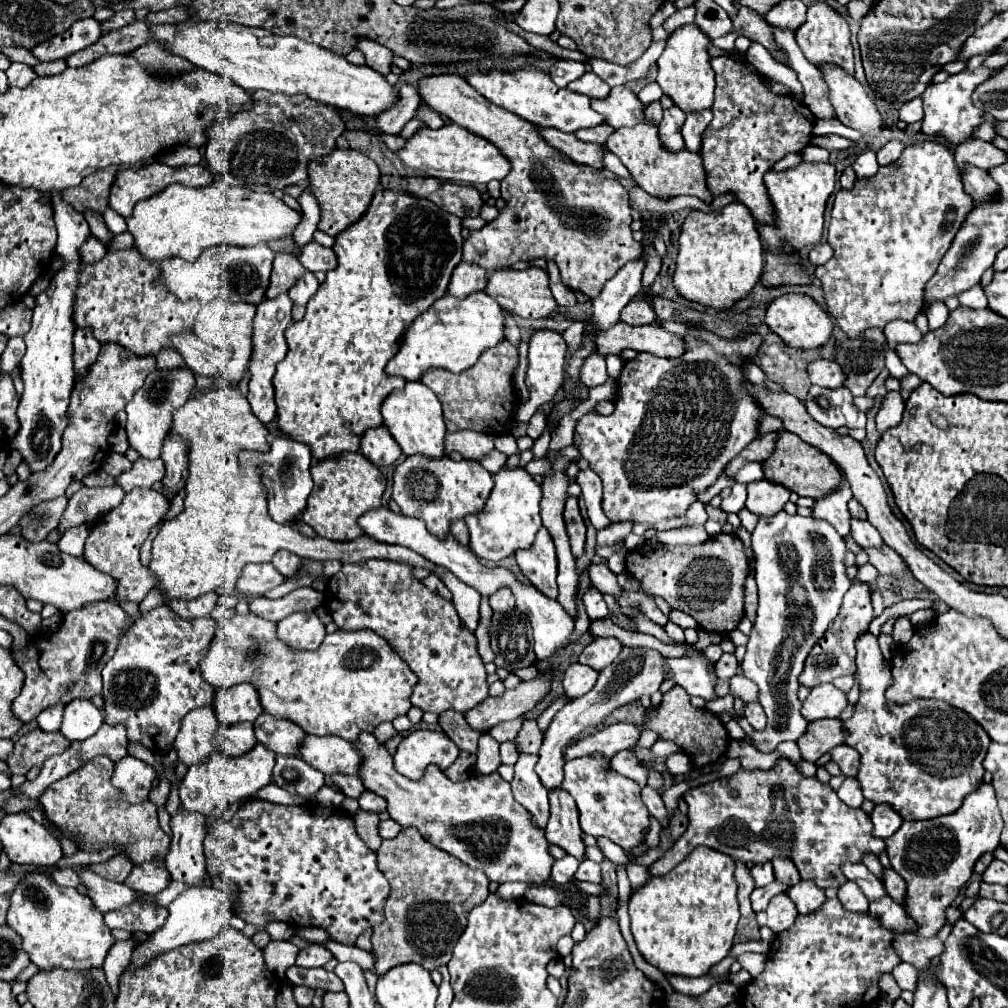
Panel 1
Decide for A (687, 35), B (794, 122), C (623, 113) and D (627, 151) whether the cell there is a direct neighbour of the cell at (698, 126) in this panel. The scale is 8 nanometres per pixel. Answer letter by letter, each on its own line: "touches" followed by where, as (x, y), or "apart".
A: touches (698, 112)
B: touches (705, 129)
C: apart
D: touches (691, 151)

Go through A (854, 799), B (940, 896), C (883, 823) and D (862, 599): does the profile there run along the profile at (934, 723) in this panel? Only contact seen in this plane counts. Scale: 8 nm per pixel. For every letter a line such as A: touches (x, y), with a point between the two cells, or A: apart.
A: touches (860, 788)
B: touches (947, 813)
C: touches (892, 809)
D: touches (856, 651)

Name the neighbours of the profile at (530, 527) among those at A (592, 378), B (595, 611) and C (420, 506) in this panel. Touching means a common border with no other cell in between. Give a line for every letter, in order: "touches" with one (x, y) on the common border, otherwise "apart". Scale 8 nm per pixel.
A: apart
B: apart
C: touches (485, 501)

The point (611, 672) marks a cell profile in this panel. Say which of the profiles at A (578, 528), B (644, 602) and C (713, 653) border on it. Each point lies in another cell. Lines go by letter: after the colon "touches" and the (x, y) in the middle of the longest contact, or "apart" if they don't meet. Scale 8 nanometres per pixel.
A: apart
B: apart
C: touches (668, 667)

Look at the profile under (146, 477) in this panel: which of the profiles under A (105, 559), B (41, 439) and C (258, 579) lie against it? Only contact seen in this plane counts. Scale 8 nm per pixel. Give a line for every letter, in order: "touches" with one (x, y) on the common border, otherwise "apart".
A: touches (139, 486)
B: apart
C: apart

